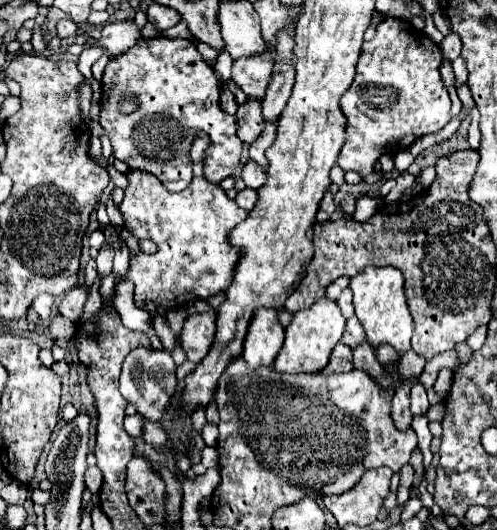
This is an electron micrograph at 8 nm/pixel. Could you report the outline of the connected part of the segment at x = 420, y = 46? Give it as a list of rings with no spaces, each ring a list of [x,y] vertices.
[[[385,18],[377,26],[375,38],[371,42],[363,42],[355,80],[341,98],[341,110],[347,116],[347,140],[345,146],[341,148],[337,164],[345,172],[353,170],[361,174],[365,184],[379,184],[381,172],[375,170],[375,162],[379,160],[379,156],[407,150],[417,138],[439,132],[451,120],[449,114],[451,100],[439,74],[441,62],[443,62],[443,54],[439,46],[433,40],[429,40],[423,32],[415,30],[409,20]]]

